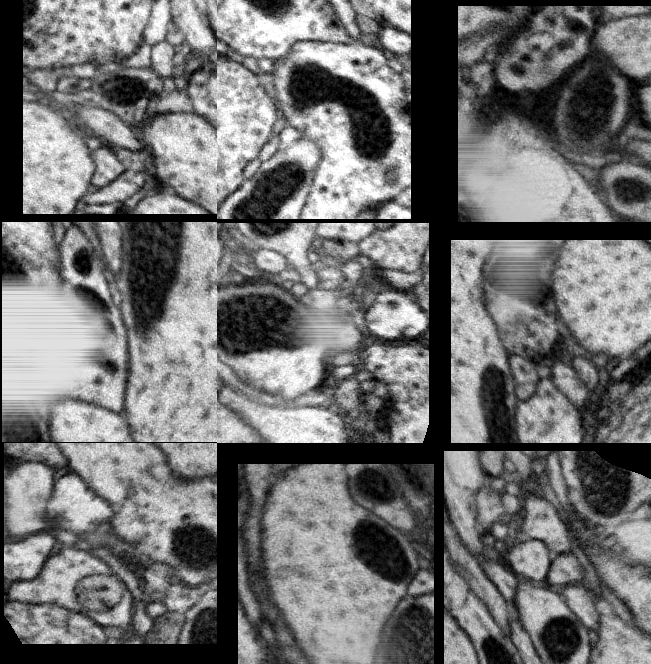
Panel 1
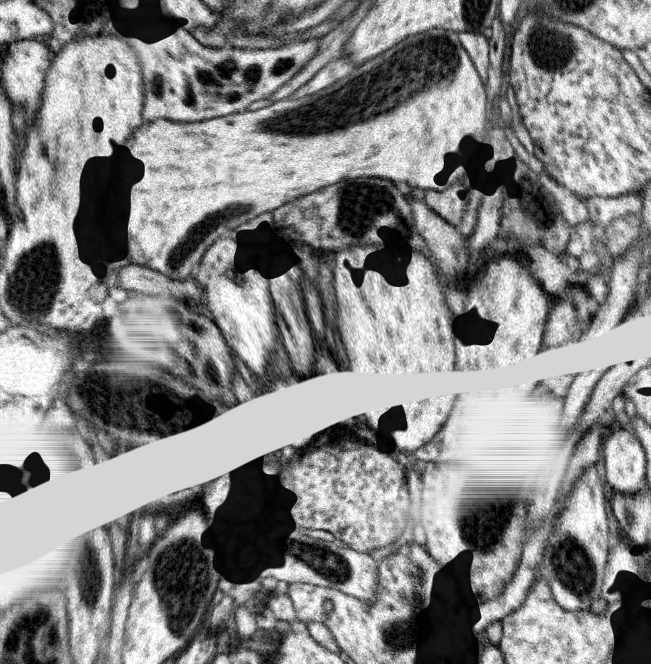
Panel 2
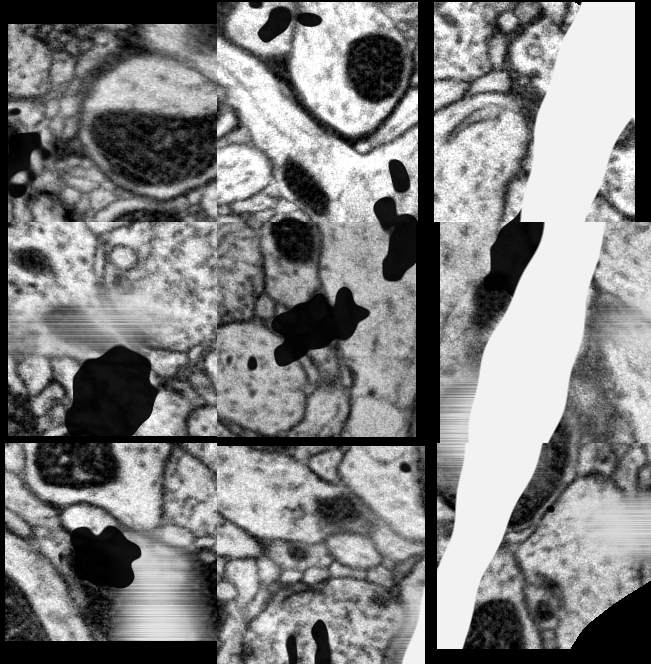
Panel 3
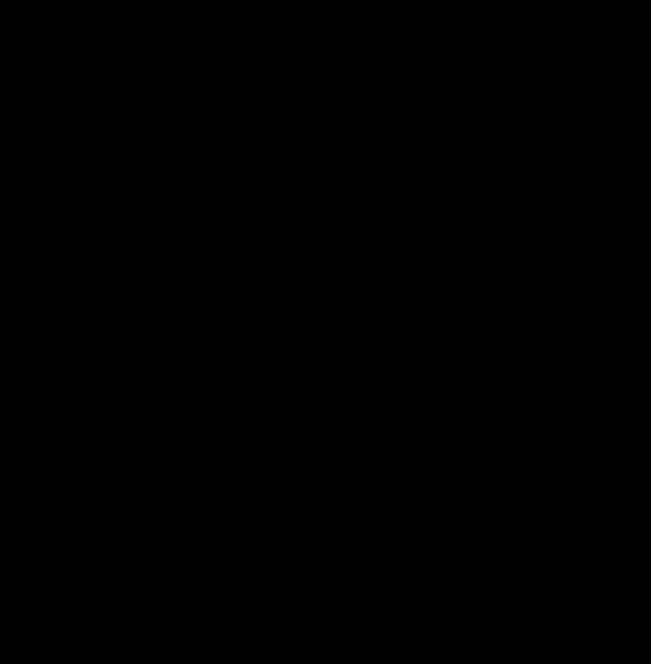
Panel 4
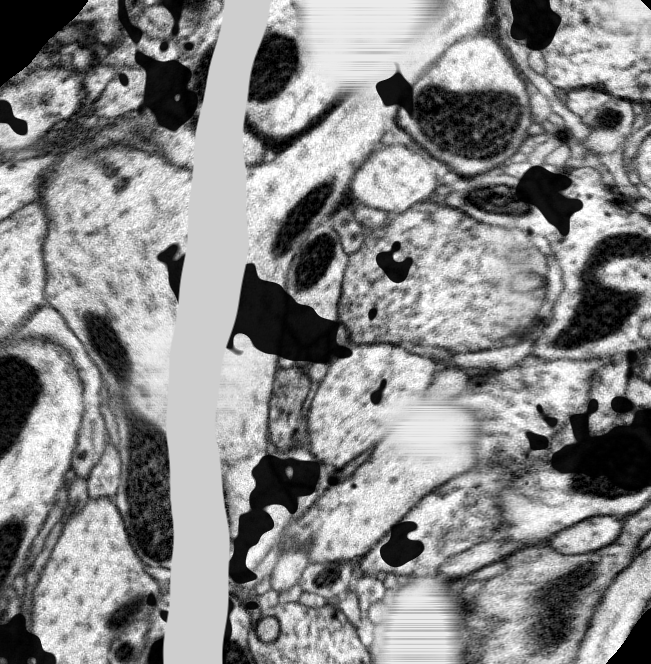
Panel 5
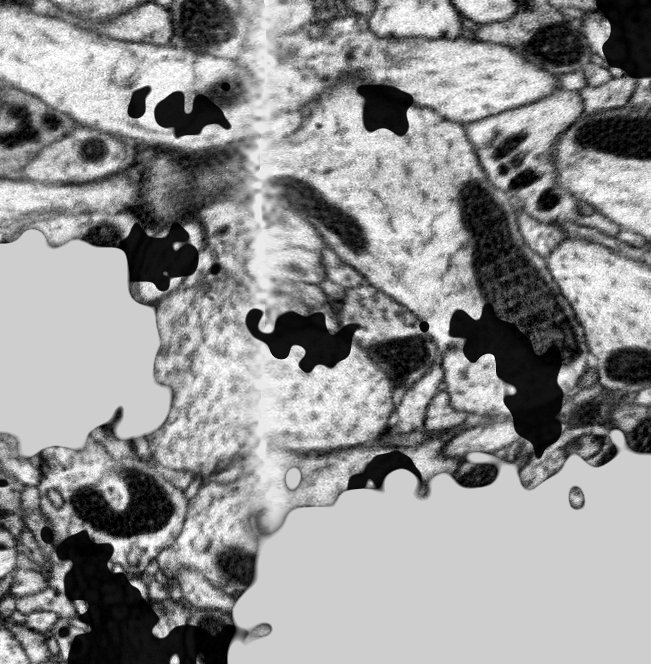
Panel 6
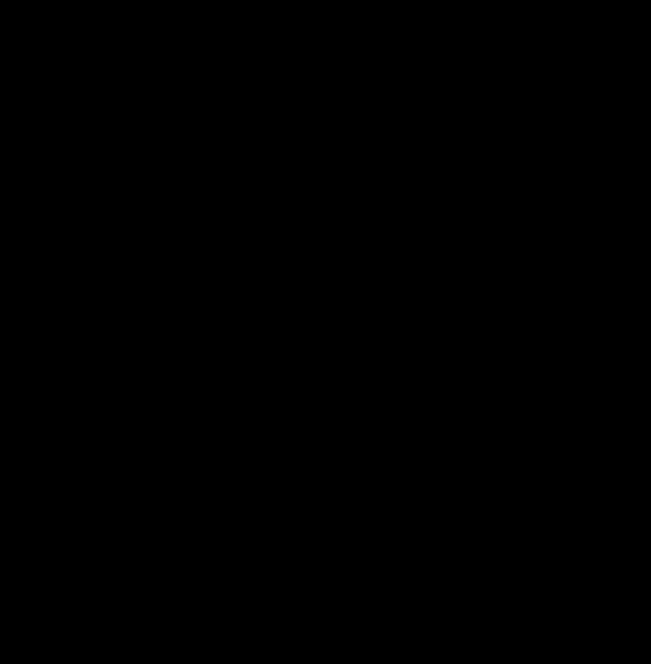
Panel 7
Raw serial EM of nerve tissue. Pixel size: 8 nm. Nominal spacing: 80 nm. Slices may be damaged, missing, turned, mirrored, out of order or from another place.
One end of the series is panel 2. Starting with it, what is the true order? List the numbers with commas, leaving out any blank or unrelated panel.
2, 1, 6, 5, 3

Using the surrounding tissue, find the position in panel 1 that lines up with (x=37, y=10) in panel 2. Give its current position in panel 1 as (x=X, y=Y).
(x=29, y=471)

